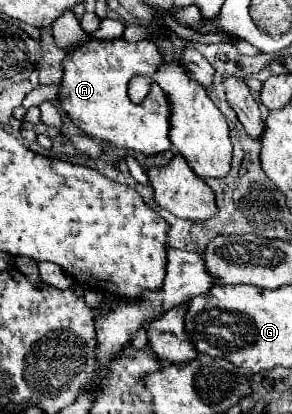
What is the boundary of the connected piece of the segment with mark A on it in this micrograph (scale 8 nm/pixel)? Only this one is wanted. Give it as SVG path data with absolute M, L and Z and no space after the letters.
M122 37L112 41L90 39L66 53L62 65L60 105L72 123L76 123L86 135L112 143L120 149L140 151L146 157L168 151L168 97L164 97L156 83L152 83L150 93L140 105L134 105L128 97L128 81L134 75L152 75L160 67L160 53L156 45L140 41L130 47Z

